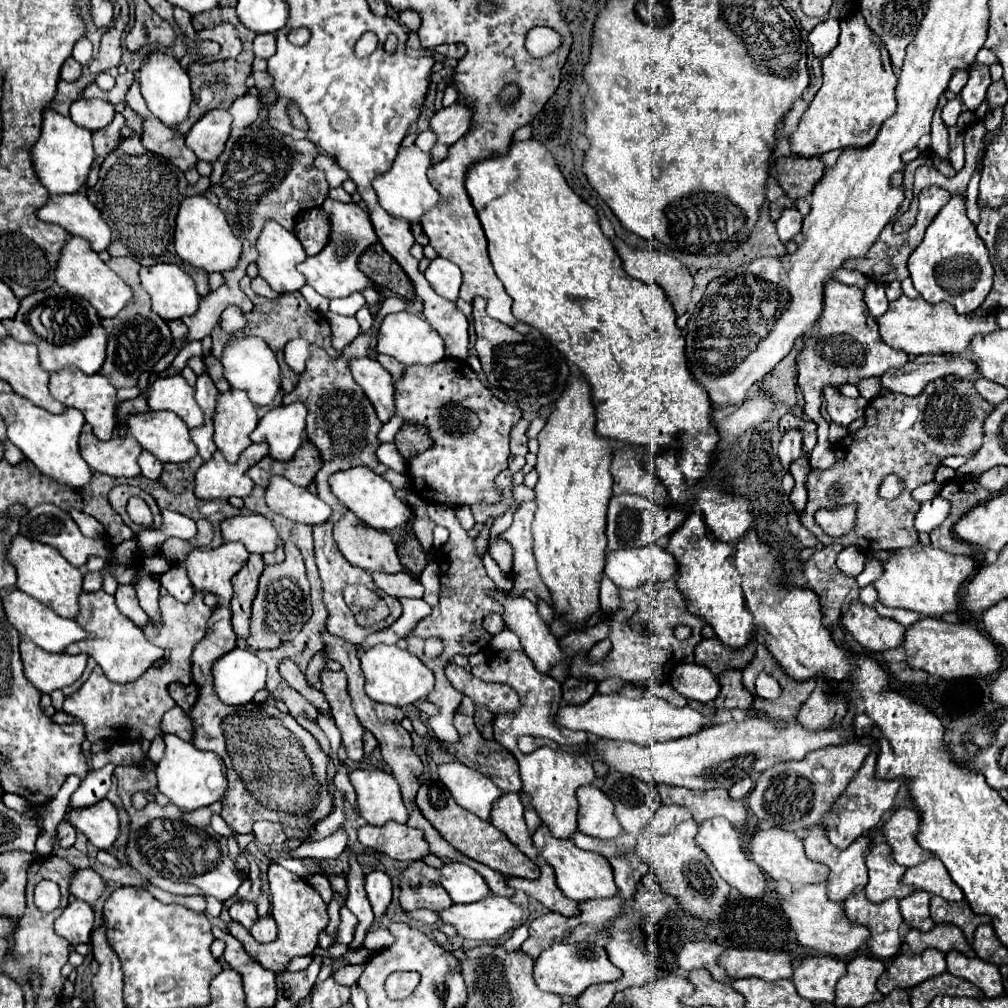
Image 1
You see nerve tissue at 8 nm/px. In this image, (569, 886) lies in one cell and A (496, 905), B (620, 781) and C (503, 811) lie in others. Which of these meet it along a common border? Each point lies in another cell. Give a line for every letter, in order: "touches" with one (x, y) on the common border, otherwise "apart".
A: apart
B: touches (588, 850)
C: touches (534, 846)

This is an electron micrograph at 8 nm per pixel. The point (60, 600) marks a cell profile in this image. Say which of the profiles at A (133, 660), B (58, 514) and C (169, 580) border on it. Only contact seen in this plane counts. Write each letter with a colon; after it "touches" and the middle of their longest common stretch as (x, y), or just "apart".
A: touches (78, 604)
B: touches (54, 547)
C: apart

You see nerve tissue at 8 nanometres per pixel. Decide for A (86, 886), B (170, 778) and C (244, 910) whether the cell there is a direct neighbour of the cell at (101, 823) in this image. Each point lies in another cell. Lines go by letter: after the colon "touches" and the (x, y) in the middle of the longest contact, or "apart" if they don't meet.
A: apart
B: apart
C: apart

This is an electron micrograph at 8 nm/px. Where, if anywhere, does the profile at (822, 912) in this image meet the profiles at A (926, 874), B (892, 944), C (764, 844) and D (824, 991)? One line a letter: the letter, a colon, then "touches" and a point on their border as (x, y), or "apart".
A: apart
B: touches (856, 924)
C: touches (814, 882)
D: touches (832, 956)

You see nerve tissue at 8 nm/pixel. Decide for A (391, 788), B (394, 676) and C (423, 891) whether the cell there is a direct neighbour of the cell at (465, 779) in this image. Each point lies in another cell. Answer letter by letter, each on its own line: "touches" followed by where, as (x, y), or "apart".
A: apart
B: apart
C: apart

